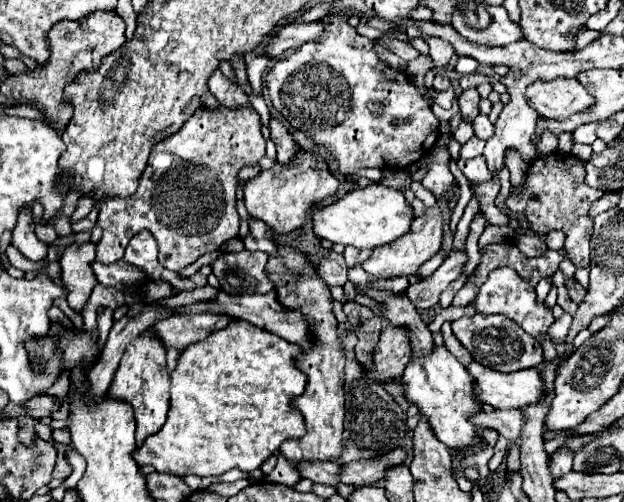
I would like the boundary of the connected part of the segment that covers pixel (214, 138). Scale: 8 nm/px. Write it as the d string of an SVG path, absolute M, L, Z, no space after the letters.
M220 106L218 110L204 108L188 120L180 132L164 138L160 144L156 144L150 152L148 166L144 174L140 176L140 186L134 196L128 198L108 198L98 204L98 226L102 228L102 240L96 246L96 260L102 264L118 262L124 254L124 248L128 240L140 232L148 230L158 242L158 256L160 264L164 264L170 270L182 270L188 264L196 262L198 256L206 252L218 250L224 242L238 236L240 216L236 212L236 190L238 190L238 174L246 166L258 166L260 160L266 156L266 140L260 132L260 116L254 108L238 108L228 110Z

